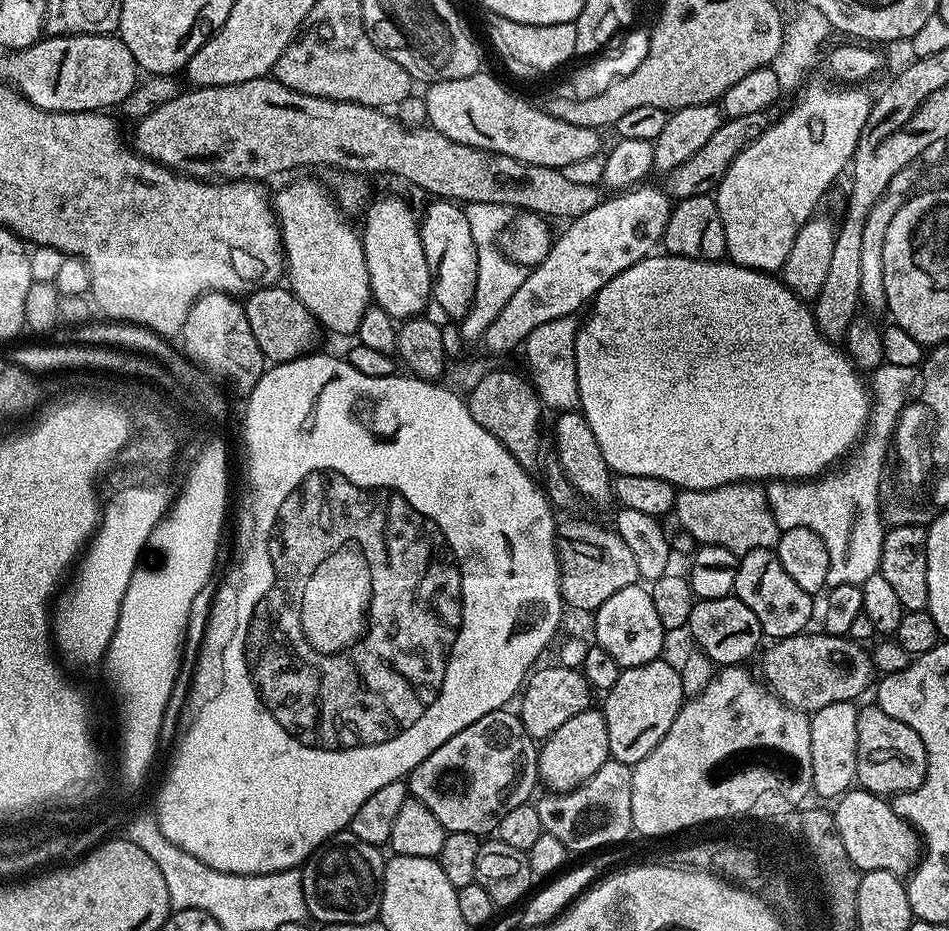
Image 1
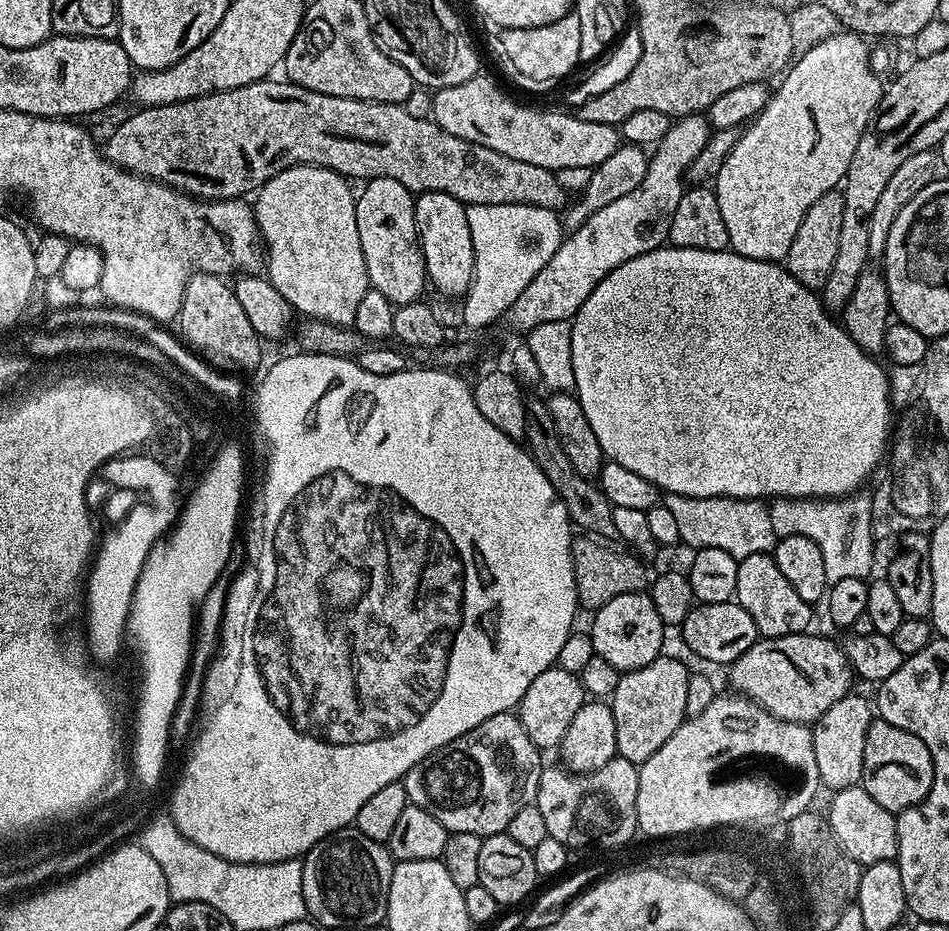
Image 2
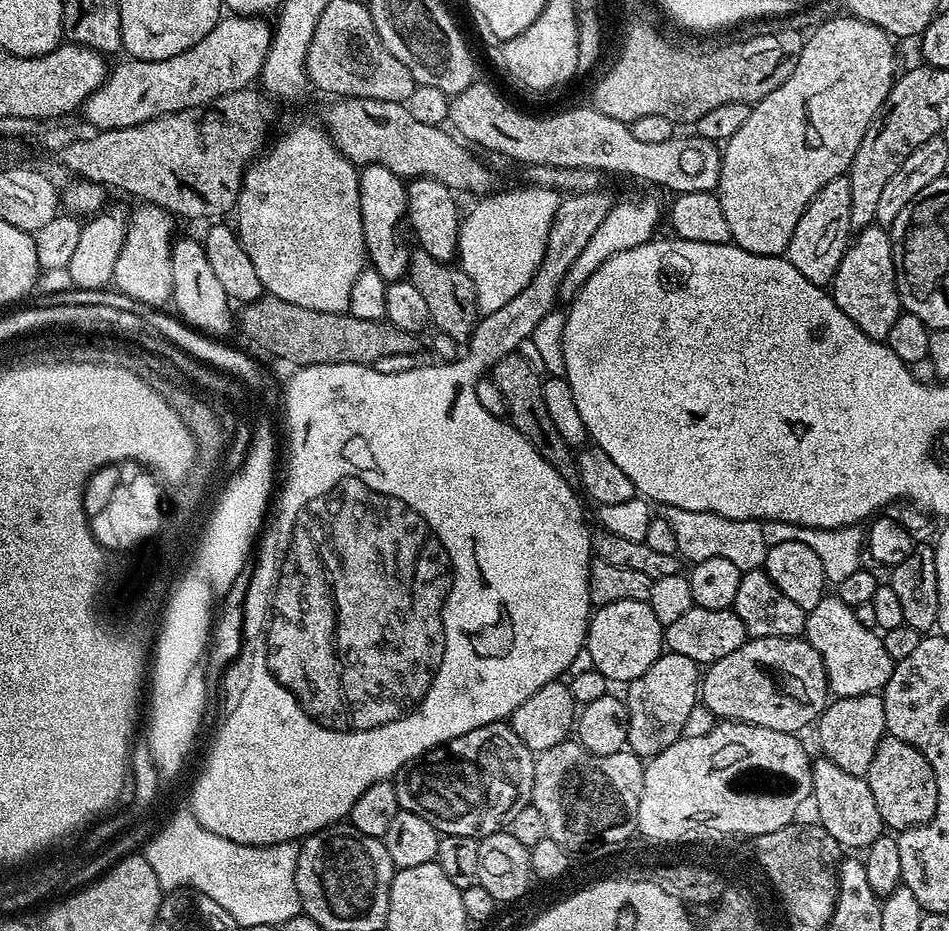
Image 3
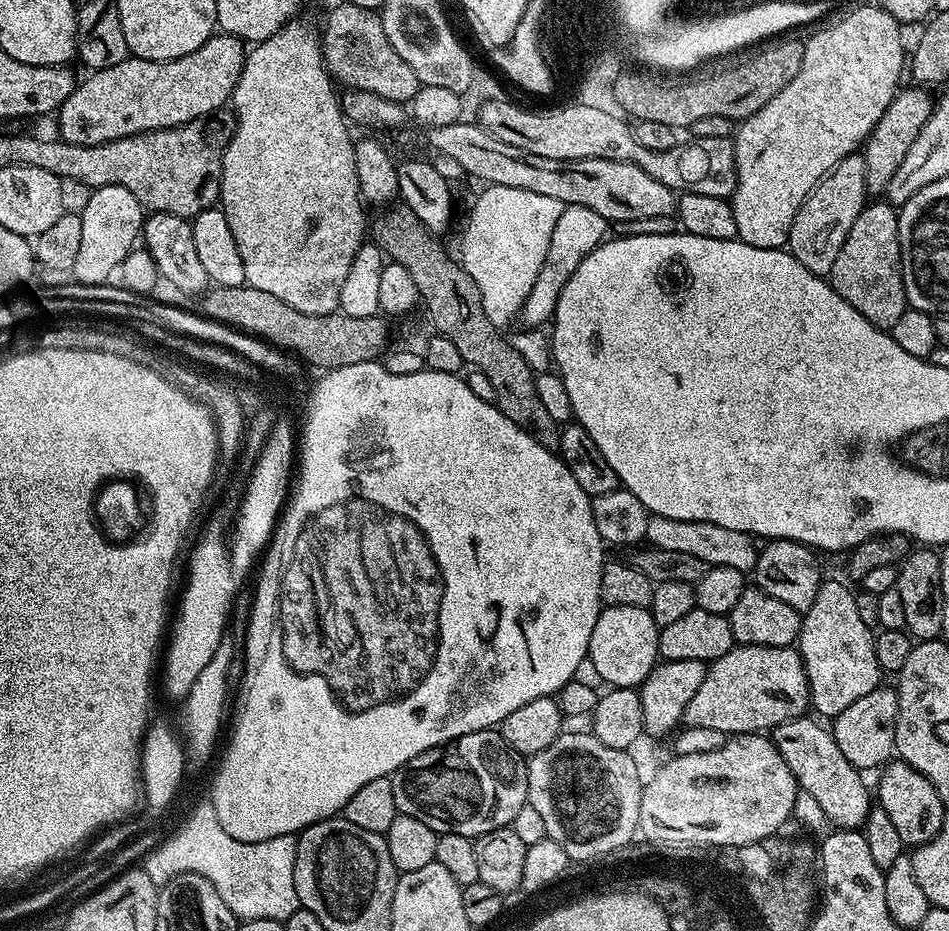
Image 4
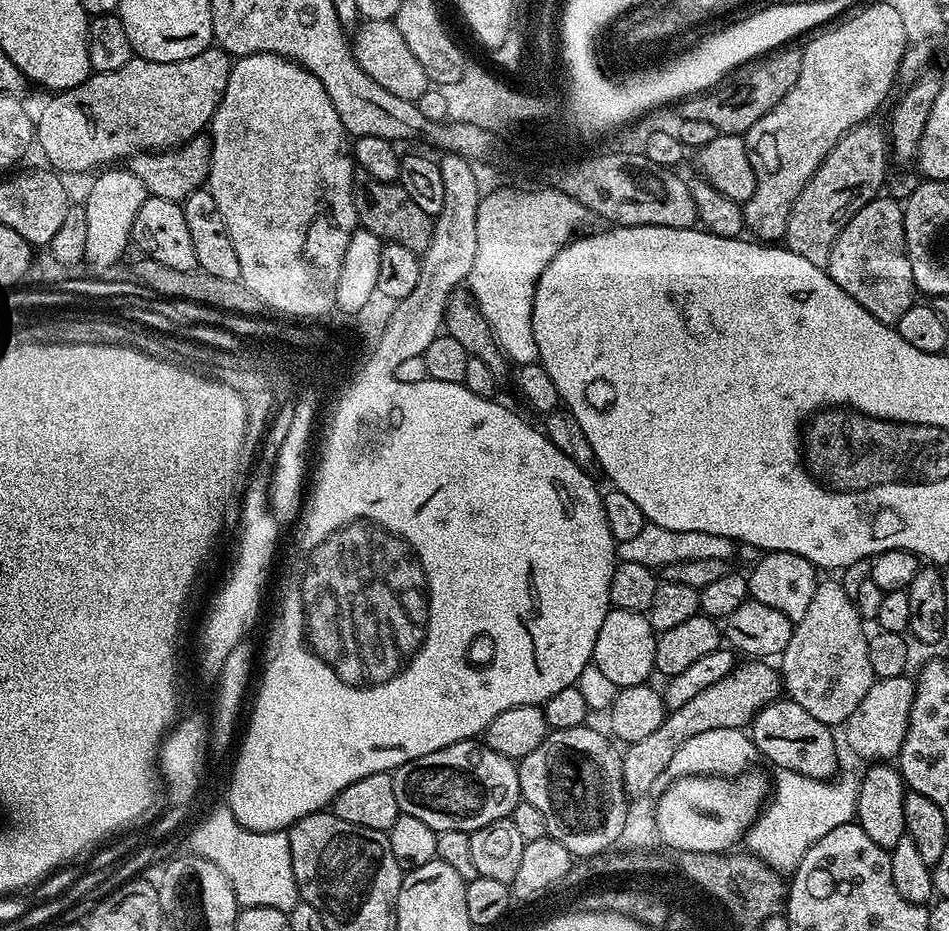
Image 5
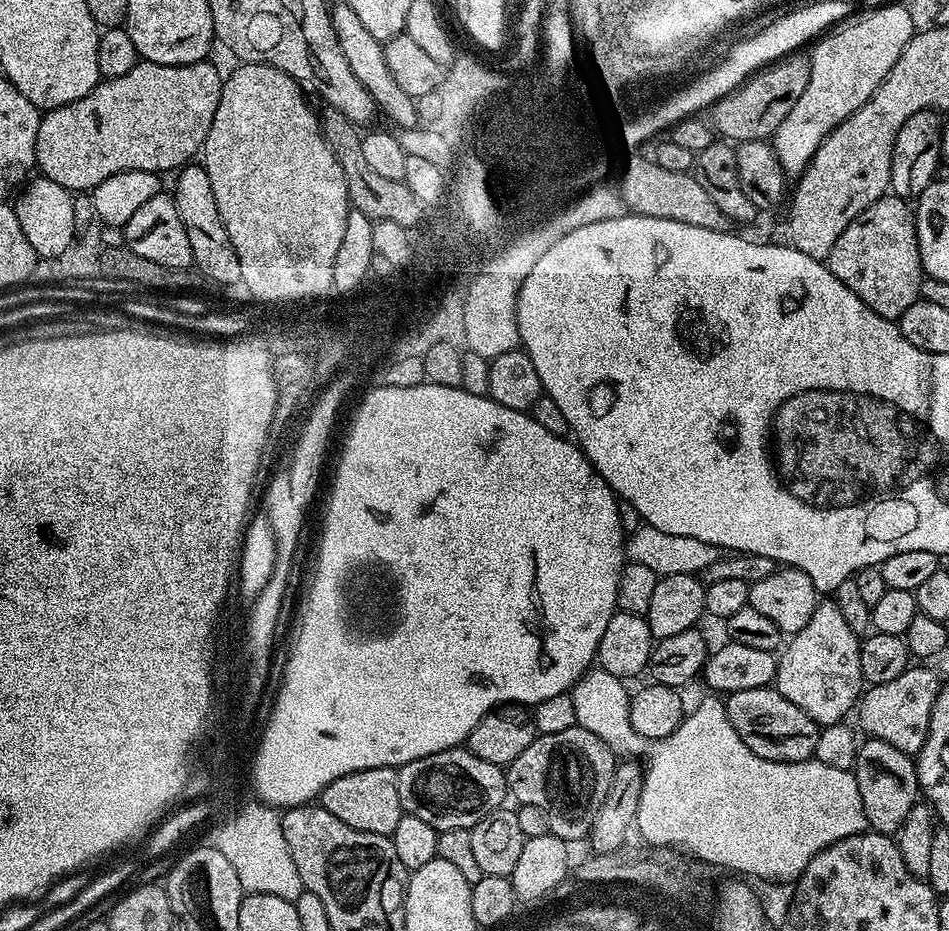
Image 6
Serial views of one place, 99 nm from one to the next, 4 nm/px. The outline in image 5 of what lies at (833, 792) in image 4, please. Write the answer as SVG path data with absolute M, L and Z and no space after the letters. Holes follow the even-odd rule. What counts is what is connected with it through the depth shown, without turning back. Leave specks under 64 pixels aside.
M791 698L773 700L771 704L752 717L750 725L752 746L759 755L761 752L770 763L776 764L777 769L794 770L798 774L809 776L815 780L832 778L837 775L836 740L832 737L832 732L833 729L829 725L818 722L818 718L814 718L811 714L806 714L806 710L802 710L802 706L798 706L798 702L794 702Z

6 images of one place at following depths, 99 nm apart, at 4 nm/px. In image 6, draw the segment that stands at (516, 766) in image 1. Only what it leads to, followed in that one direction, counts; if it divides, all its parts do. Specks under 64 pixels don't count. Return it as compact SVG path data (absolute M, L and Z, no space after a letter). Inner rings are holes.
M464 746L401 764L396 769L396 777L398 798L402 798L405 813L430 822L430 826L440 832L455 828L471 830L510 796L505 769L494 762L486 762L486 758L478 758Z

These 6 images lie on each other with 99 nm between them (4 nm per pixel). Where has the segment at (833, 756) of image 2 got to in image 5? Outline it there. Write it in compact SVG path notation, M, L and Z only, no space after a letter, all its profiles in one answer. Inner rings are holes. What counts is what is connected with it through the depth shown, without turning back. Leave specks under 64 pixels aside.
M905 674L898 678L882 678L873 680L870 690L866 690L866 698L858 702L854 714L842 725L844 740L848 748L864 762L892 762L899 757L902 742L906 738L906 730L910 722L910 706L914 706L916 681Z

